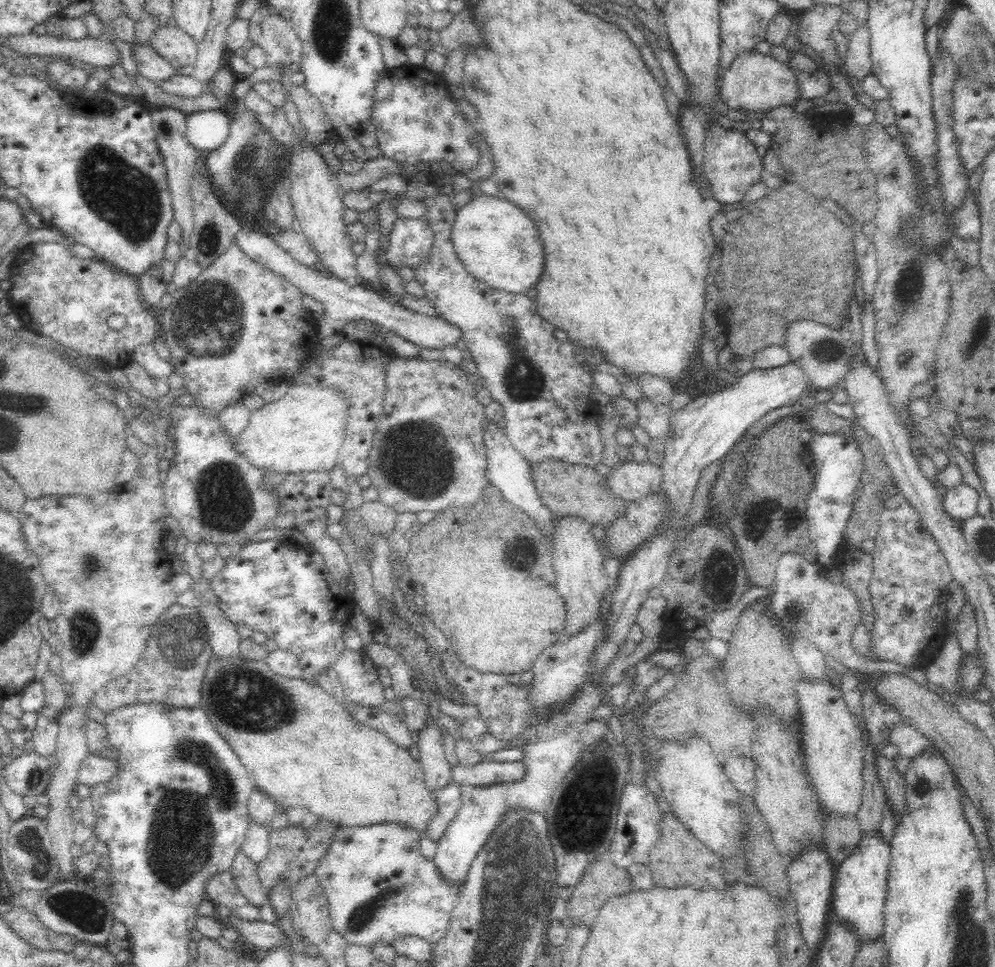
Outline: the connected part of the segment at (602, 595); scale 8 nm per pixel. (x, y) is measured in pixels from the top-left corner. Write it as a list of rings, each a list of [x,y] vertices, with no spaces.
[[[558,516],[553,518],[555,524],[552,542],[553,564],[556,570],[556,588],[566,598],[566,622],[564,633],[570,638],[572,634],[582,632],[592,620],[598,618],[604,602],[610,595],[612,583],[604,555],[598,548],[597,541],[591,534],[592,526],[577,516]]]

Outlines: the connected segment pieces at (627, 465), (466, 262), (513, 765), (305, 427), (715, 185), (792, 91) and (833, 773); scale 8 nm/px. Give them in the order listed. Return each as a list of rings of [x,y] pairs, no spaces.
[[[634,460],[622,461],[616,467],[602,469],[602,473],[604,484],[613,495],[626,502],[636,502],[648,494],[656,494],[663,481],[661,468],[647,461],[644,464],[636,464]]]
[[[476,196],[457,210],[451,241],[466,270],[492,288],[526,294],[536,286],[544,270],[544,246],[532,218],[518,206],[497,196]]]
[[[482,760],[474,766],[457,763],[451,767],[455,783],[470,786],[488,786],[520,780],[525,773],[524,763]]]
[[[296,384],[280,400],[253,411],[246,430],[234,437],[234,449],[252,466],[267,474],[330,471],[337,465],[337,455],[344,442],[349,405],[336,389]]]
[[[717,123],[711,124],[704,138],[703,172],[709,181],[713,199],[724,204],[736,204],[746,196],[751,186],[761,182],[763,163],[756,148],[744,132],[734,128],[726,129]]]
[[[756,51],[741,53],[723,72],[720,99],[729,109],[749,112],[768,110],[780,105],[794,105],[799,98],[795,69]]]
[[[802,677],[796,684],[798,693],[800,745],[807,775],[811,780],[814,792],[817,794],[822,811],[833,816],[854,816],[860,810],[862,790],[864,790],[864,747],[862,733],[856,726],[854,715],[850,712],[841,689],[834,687],[828,678],[824,680],[809,680]]]

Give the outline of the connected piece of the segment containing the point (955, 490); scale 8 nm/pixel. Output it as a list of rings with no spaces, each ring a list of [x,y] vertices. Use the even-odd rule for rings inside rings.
[[[966,483],[946,489],[942,506],[955,522],[963,522],[977,514],[978,492]]]

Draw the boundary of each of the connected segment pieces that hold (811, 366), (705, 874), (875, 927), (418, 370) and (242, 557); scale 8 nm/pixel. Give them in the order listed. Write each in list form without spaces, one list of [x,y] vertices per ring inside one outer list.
[[[796,320],[790,322],[782,331],[784,334],[782,346],[790,355],[790,362],[802,367],[802,371],[806,373],[811,386],[815,389],[826,390],[838,386],[846,376],[846,372],[850,370],[850,364],[865,358],[861,343],[850,340],[848,329],[834,330],[813,320]]]
[[[662,812],[660,816],[660,836],[656,846],[650,850],[648,868],[654,884],[660,888],[724,888],[726,886],[722,871],[722,859],[700,842],[675,815]]]
[[[864,832],[854,852],[842,864],[835,866],[831,909],[841,922],[853,924],[851,929],[858,933],[862,944],[876,941],[883,934],[890,852],[891,846],[880,832],[878,834]]]
[[[394,357],[388,361],[385,368],[385,394],[382,402],[382,414],[376,424],[376,434],[372,443],[372,448],[368,458],[368,476],[371,480],[371,486],[378,491],[378,500],[395,510],[397,514],[403,512],[440,512],[444,508],[452,506],[470,507],[479,502],[478,498],[482,496],[486,484],[488,484],[487,474],[487,455],[484,444],[484,424],[485,424],[485,406],[477,400],[477,392],[474,387],[468,383],[467,374],[459,369],[459,365],[452,364],[443,358],[438,360],[424,360],[417,357]]]
[[[278,539],[251,542],[226,560],[222,570],[211,580],[211,587],[218,606],[228,620],[266,634],[273,647],[297,656],[304,681],[314,684],[318,677],[334,668],[340,652],[345,648],[342,632],[349,625],[354,606],[353,592],[336,584],[319,552],[304,544],[296,546]]]

